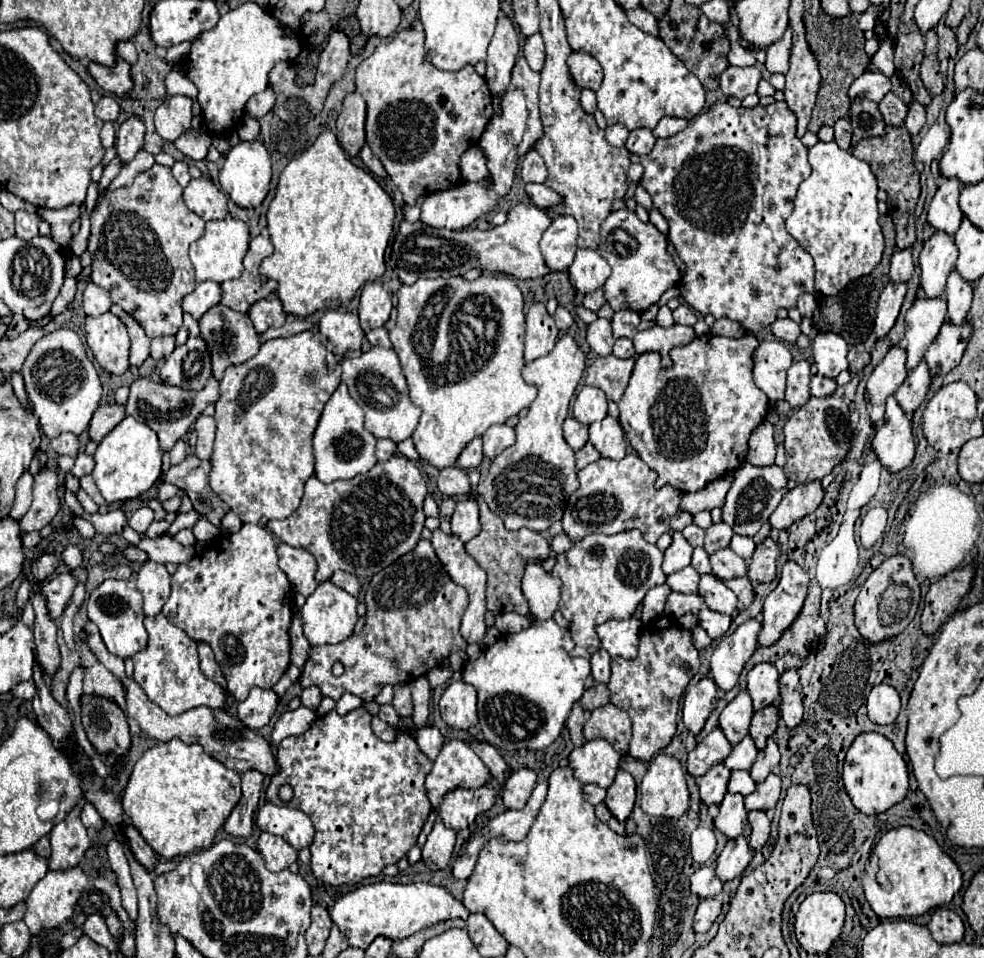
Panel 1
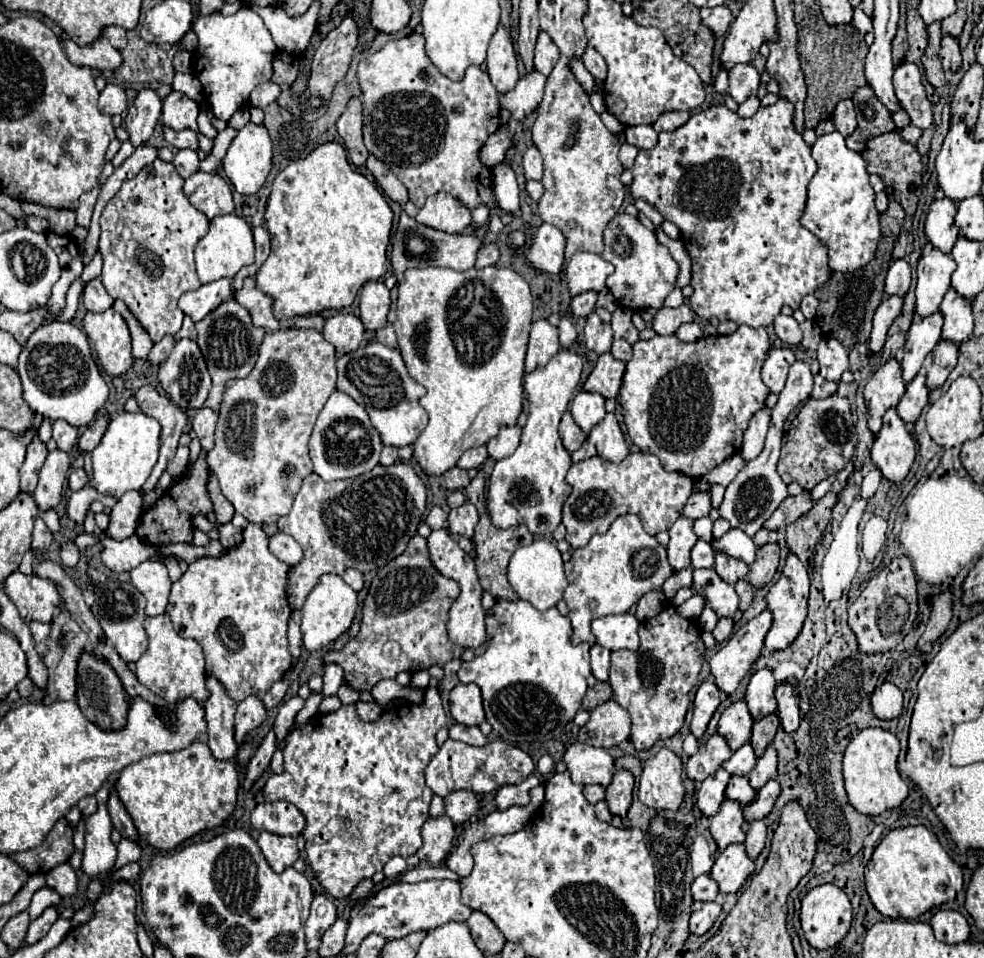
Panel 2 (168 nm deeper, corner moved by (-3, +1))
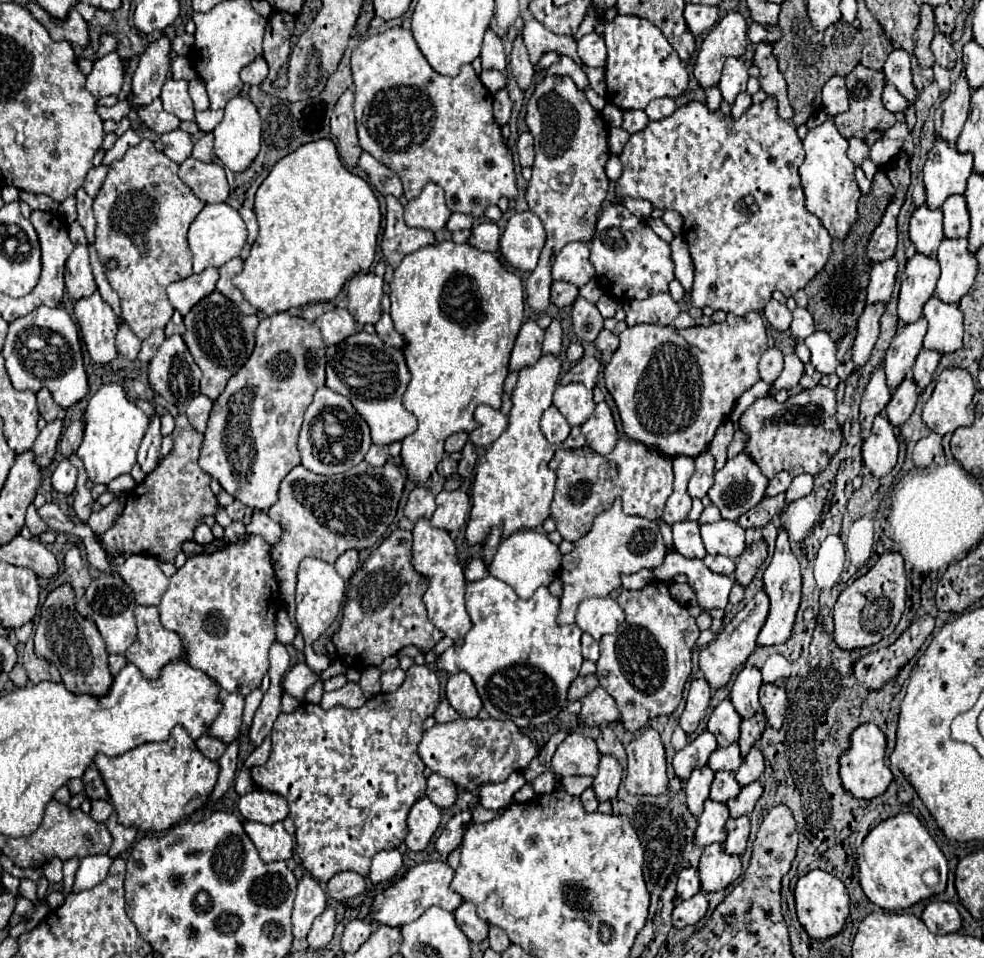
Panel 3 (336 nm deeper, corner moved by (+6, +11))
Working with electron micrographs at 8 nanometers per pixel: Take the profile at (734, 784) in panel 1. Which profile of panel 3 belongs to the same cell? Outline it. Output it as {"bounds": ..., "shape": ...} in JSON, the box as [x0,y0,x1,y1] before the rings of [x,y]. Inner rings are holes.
{"bounds":[709,771,741,803],"shape":[[[719,771],[719,773],[715,773],[709,799],[711,799],[711,801],[719,801],[719,803],[727,803],[729,799],[737,797],[739,791],[741,791],[741,787],[739,787],[739,783],[735,781],[735,773]]]}

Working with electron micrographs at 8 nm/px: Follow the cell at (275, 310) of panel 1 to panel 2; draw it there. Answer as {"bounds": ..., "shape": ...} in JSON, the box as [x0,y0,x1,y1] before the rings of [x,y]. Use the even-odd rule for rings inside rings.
{"bounds":[234,277,280,331],"shape":[[[248,277],[244,281],[244,287],[234,293],[234,299],[250,311],[252,321],[254,321],[256,327],[264,327],[266,331],[280,329],[280,321],[272,313],[274,299],[270,299],[270,295],[262,293],[256,287],[256,279],[254,277]]]}

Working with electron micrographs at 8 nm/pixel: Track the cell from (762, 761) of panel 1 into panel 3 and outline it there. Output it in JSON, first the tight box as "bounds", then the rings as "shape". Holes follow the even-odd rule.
{"bounds":[735,747,765,787],"shape":[[[753,747],[753,749],[749,751],[749,755],[743,759],[741,767],[735,771],[735,779],[737,779],[737,783],[739,783],[741,787],[745,787],[745,785],[757,781],[757,779],[763,775],[763,769],[765,769],[765,765],[763,765],[763,755],[761,755],[761,751],[759,751],[757,747]]]}

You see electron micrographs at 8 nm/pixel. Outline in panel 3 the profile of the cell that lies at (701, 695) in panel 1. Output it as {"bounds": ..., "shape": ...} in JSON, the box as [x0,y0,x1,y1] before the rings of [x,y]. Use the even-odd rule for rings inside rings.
{"bounds":[679,679,711,735],"shape":[[[695,679],[691,683],[687,703],[685,703],[685,709],[683,709],[681,719],[679,719],[679,725],[687,735],[691,735],[697,729],[697,725],[703,721],[707,707],[709,707],[709,699],[711,699],[711,689],[709,689],[707,681]]]}

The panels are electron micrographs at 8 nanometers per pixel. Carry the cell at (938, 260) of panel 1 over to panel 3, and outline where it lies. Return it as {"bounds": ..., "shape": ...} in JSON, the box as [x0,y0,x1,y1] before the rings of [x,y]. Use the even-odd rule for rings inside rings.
{"bounds":[897,253,939,325],"shape":[[[915,253],[915,257],[907,261],[899,289],[899,307],[897,307],[899,321],[909,325],[921,317],[925,301],[935,293],[937,277],[939,277],[939,265],[935,257]]]}

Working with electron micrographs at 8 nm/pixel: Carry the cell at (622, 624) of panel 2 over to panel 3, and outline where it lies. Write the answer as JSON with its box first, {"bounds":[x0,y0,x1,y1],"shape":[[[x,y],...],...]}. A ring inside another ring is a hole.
{"bounds":[577,597,625,641],"shape":[[[591,597],[577,609],[579,629],[595,637],[597,641],[607,633],[615,633],[623,621],[625,613],[611,597]]]}

